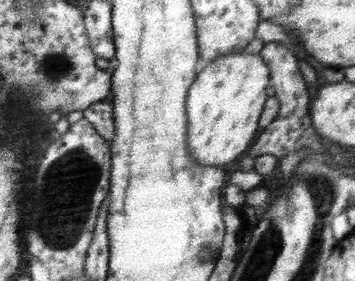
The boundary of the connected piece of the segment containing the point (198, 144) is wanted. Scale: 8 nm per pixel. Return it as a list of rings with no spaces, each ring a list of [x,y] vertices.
[[[237,50],[207,63],[190,86],[186,100],[189,120],[187,143],[198,164],[225,166],[247,150],[260,127],[257,120],[262,116],[265,100],[269,98],[265,88],[270,80],[270,65],[259,52]]]

